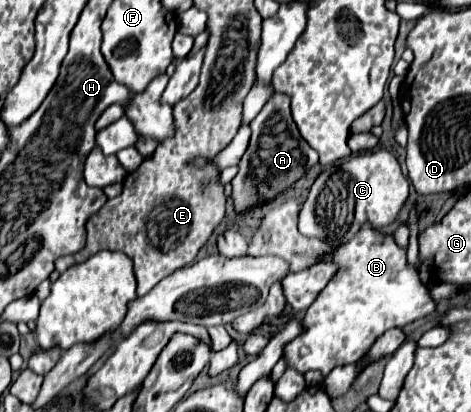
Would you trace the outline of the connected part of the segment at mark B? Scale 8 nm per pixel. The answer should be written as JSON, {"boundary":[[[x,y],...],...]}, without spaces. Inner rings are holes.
{"boundary":[[[363,225],[347,245],[325,259],[337,263],[339,273],[307,309],[303,319],[307,333],[285,347],[287,365],[299,373],[317,369],[327,377],[335,367],[357,363],[385,331],[403,327],[435,311],[435,301],[421,283],[417,267],[407,261],[407,247],[399,247],[393,235]]]}

